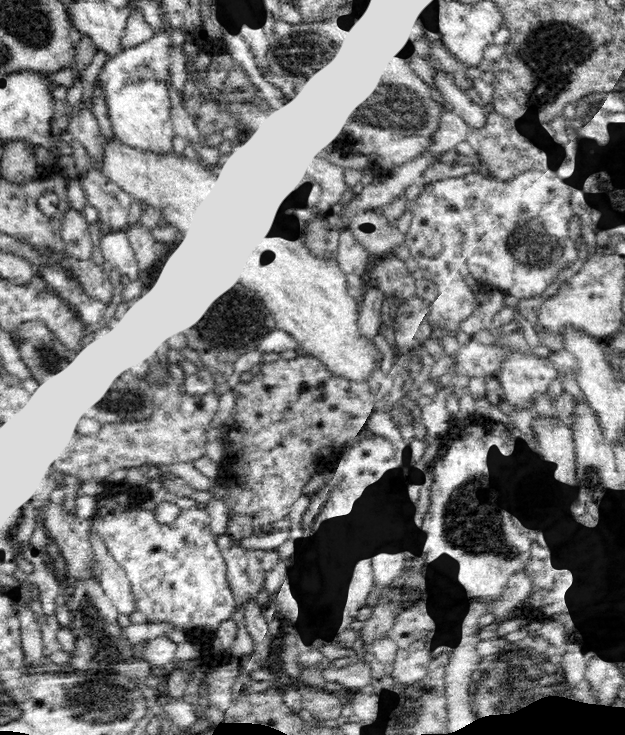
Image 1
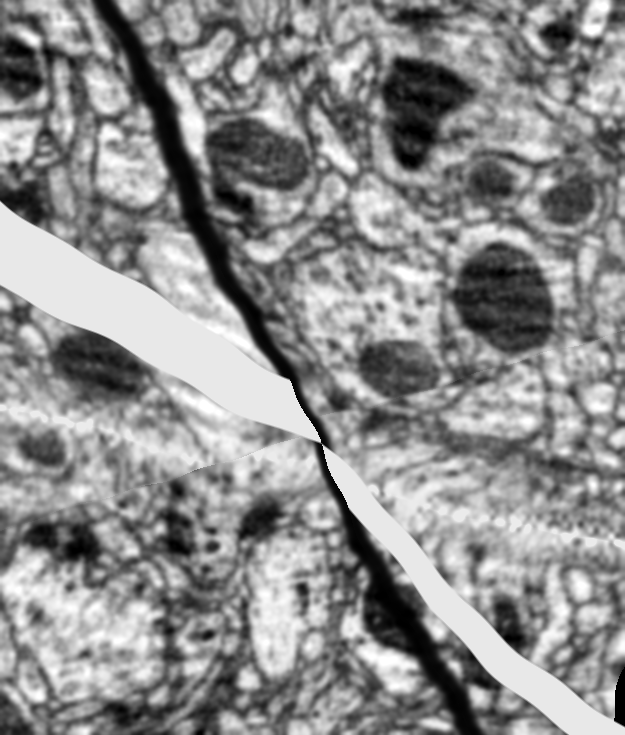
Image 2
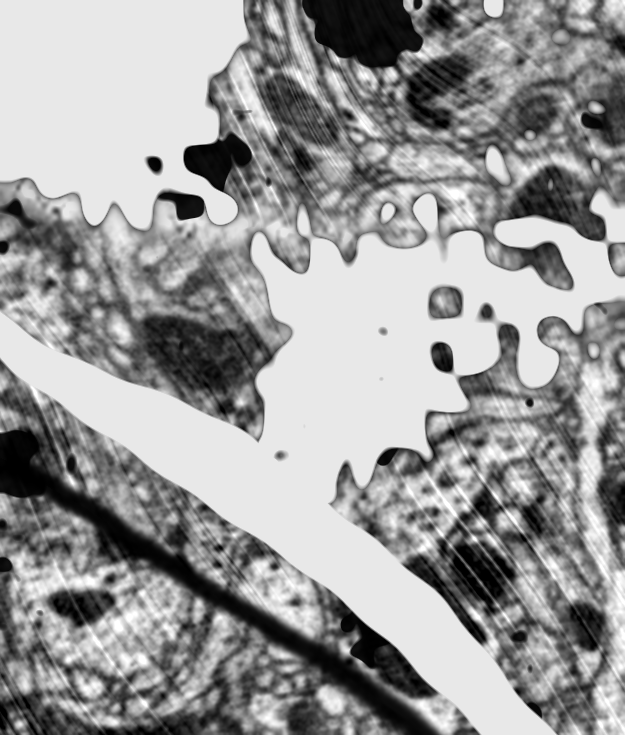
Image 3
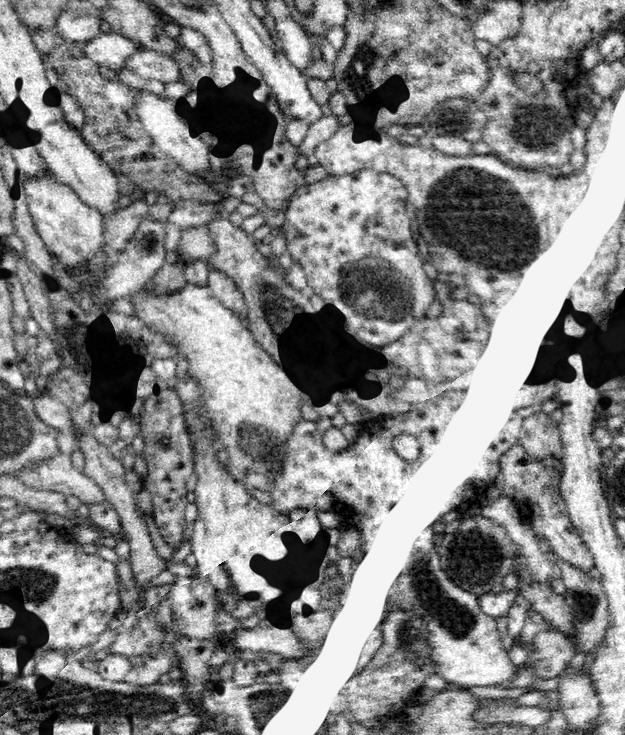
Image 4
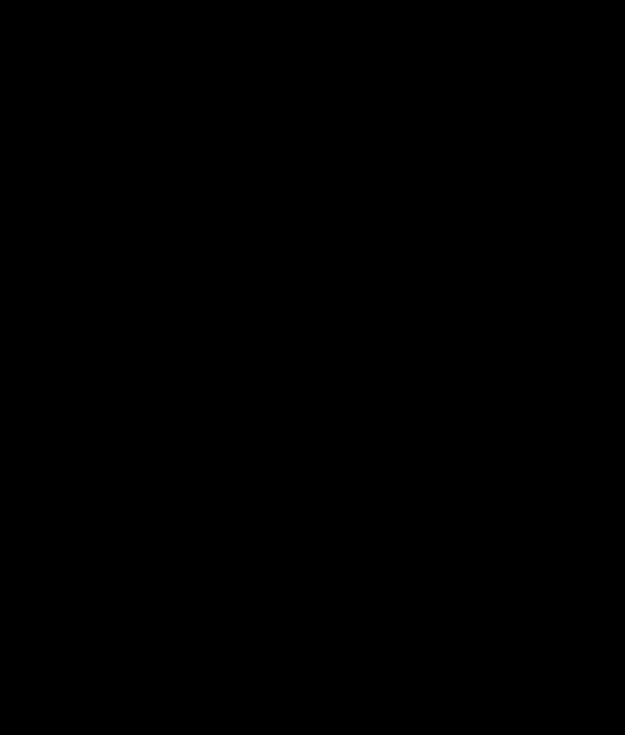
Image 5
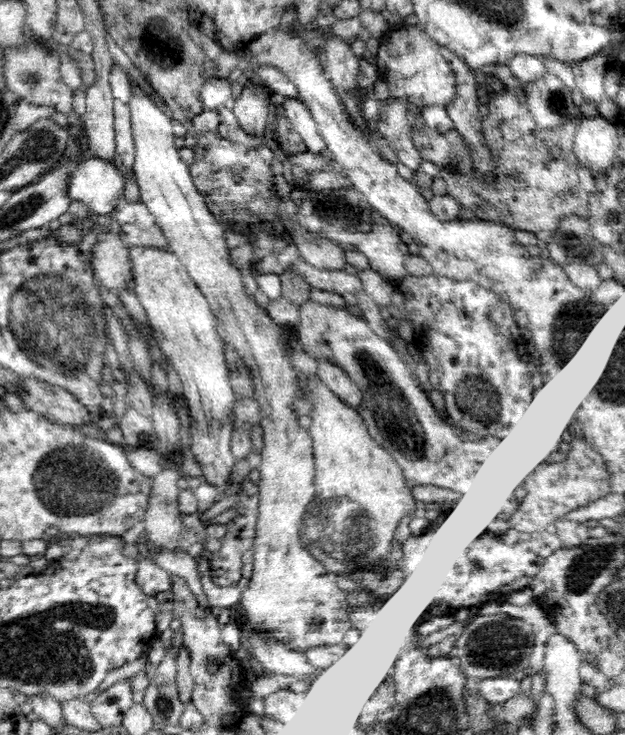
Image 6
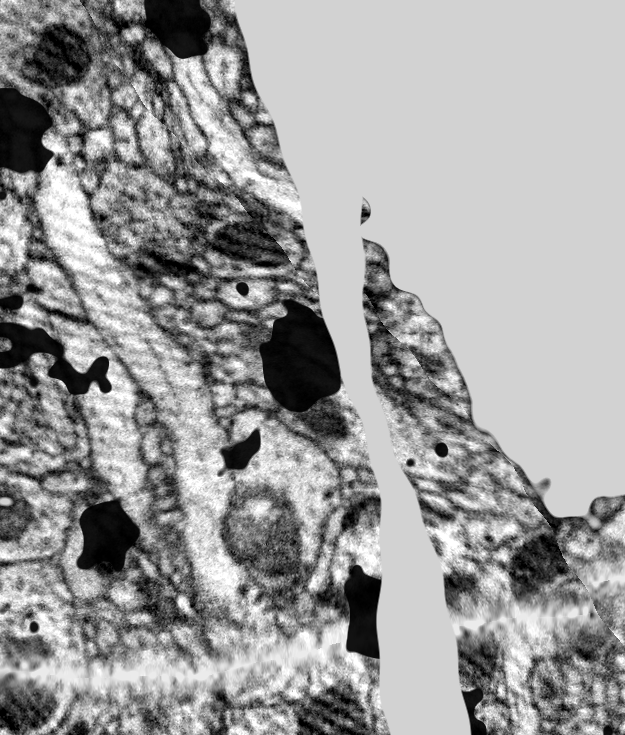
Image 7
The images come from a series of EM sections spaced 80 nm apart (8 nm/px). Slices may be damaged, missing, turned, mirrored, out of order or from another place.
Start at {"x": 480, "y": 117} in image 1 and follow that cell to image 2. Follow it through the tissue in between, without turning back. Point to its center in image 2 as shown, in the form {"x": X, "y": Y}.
{"x": 325, "y": 136}

